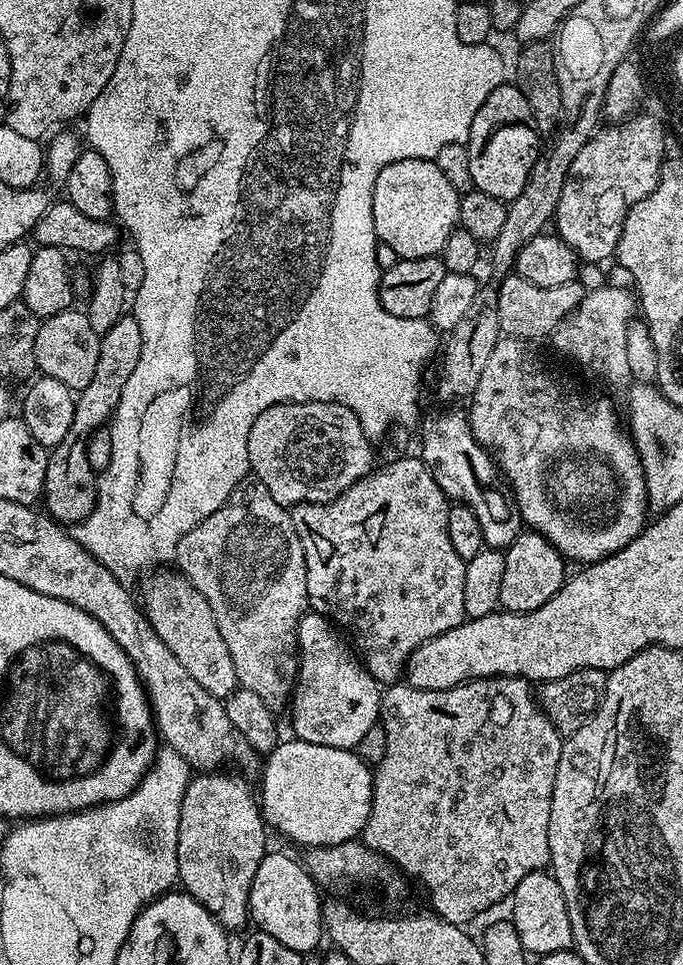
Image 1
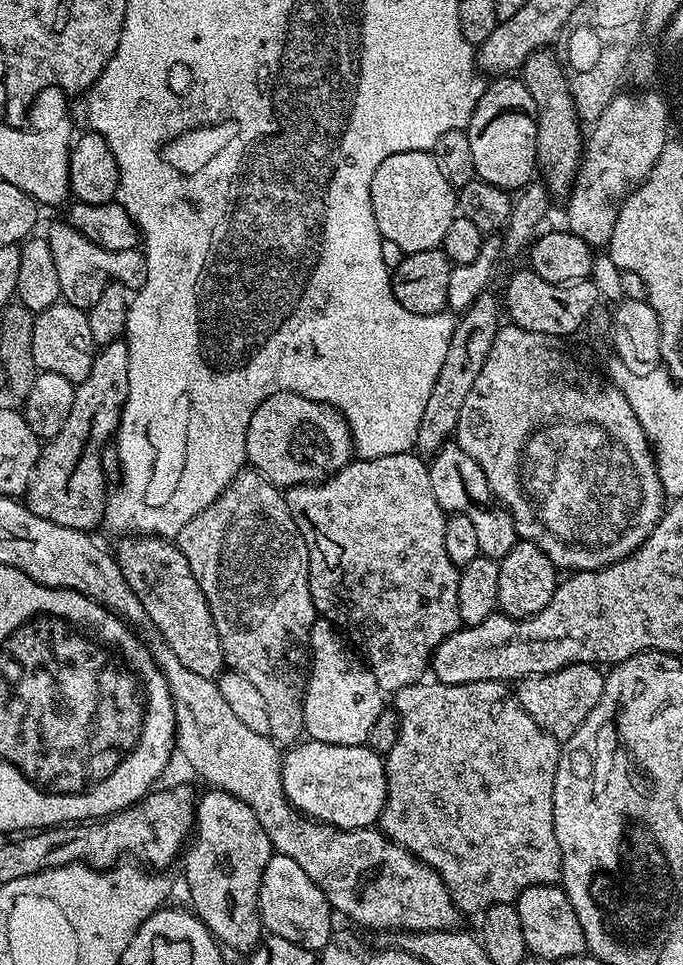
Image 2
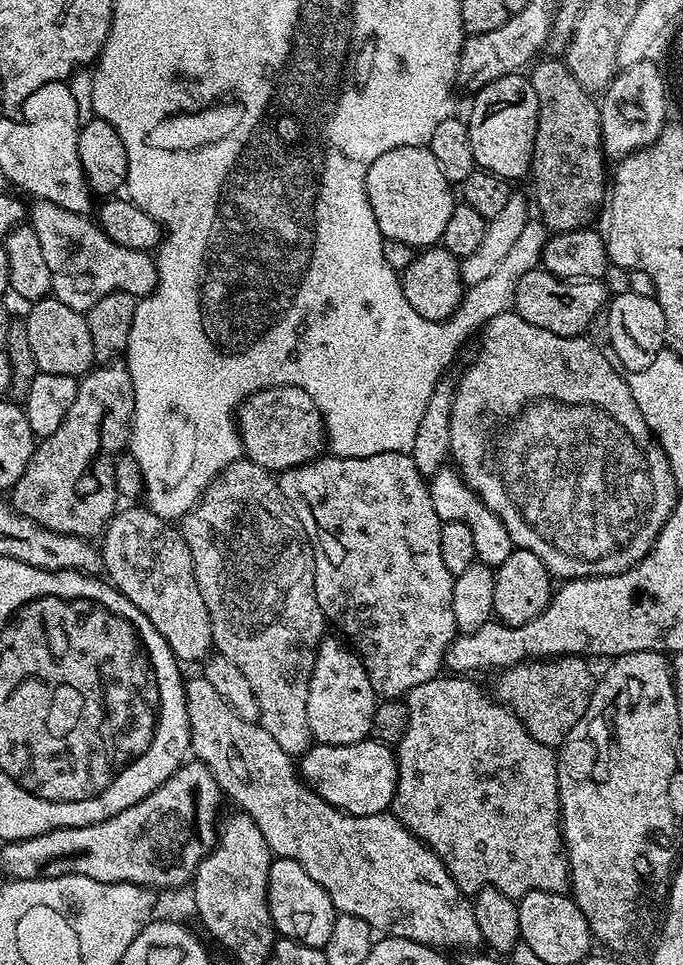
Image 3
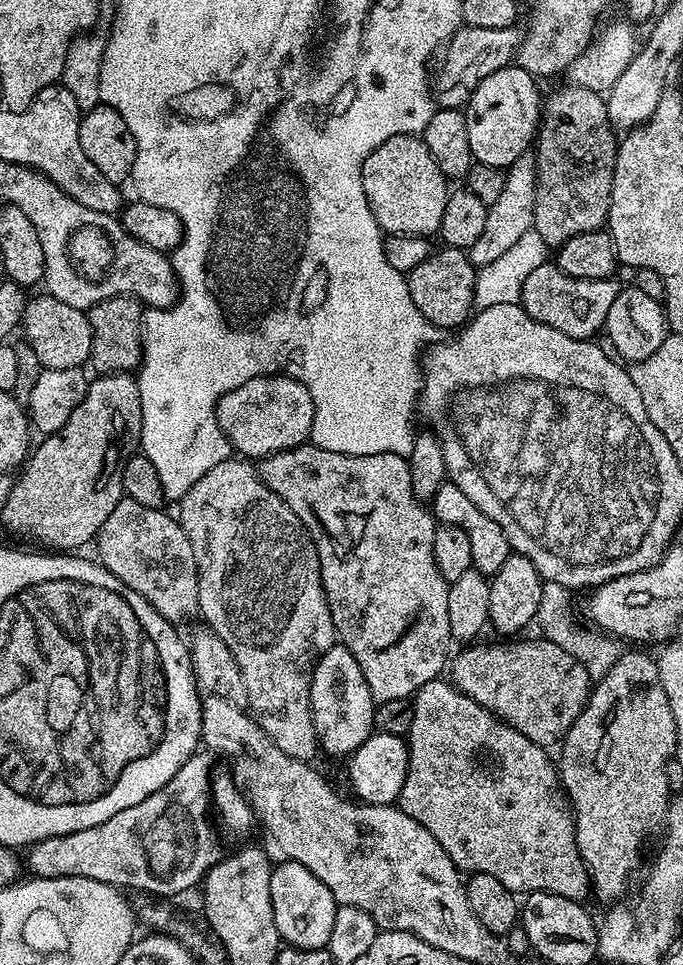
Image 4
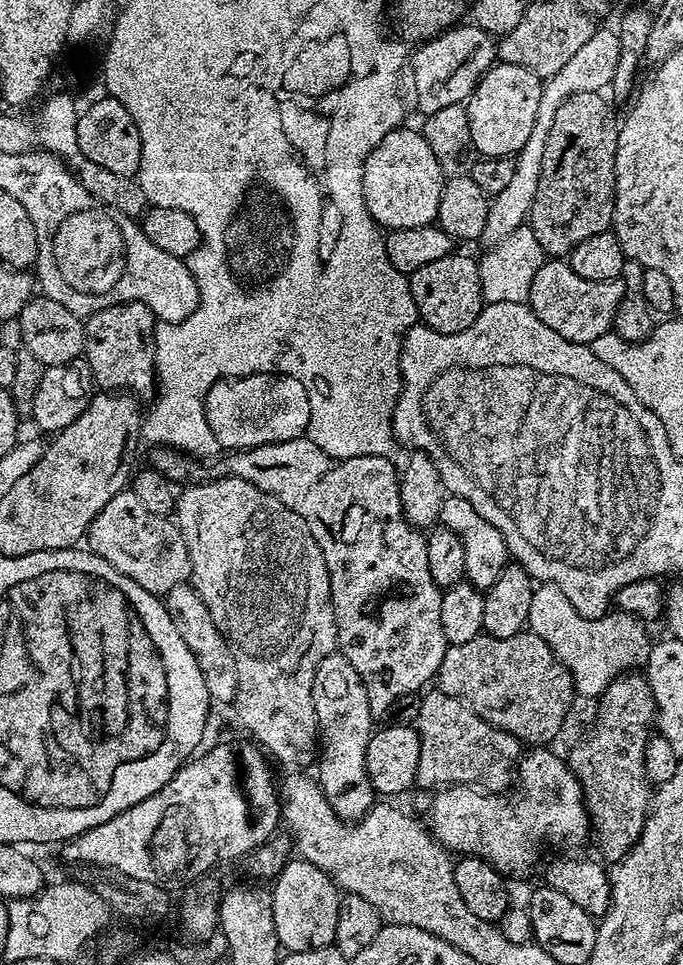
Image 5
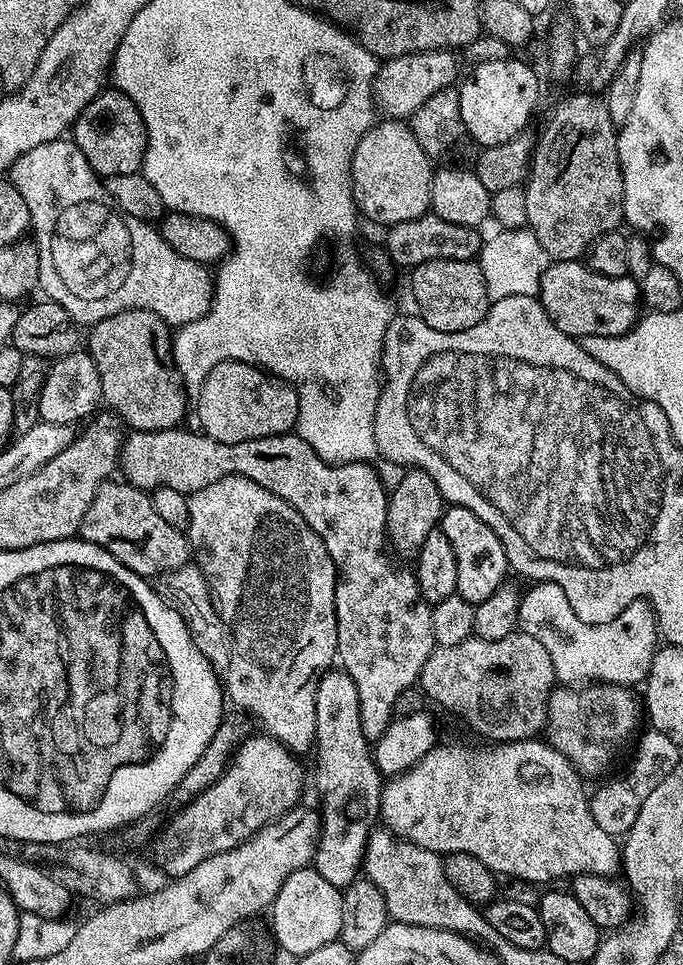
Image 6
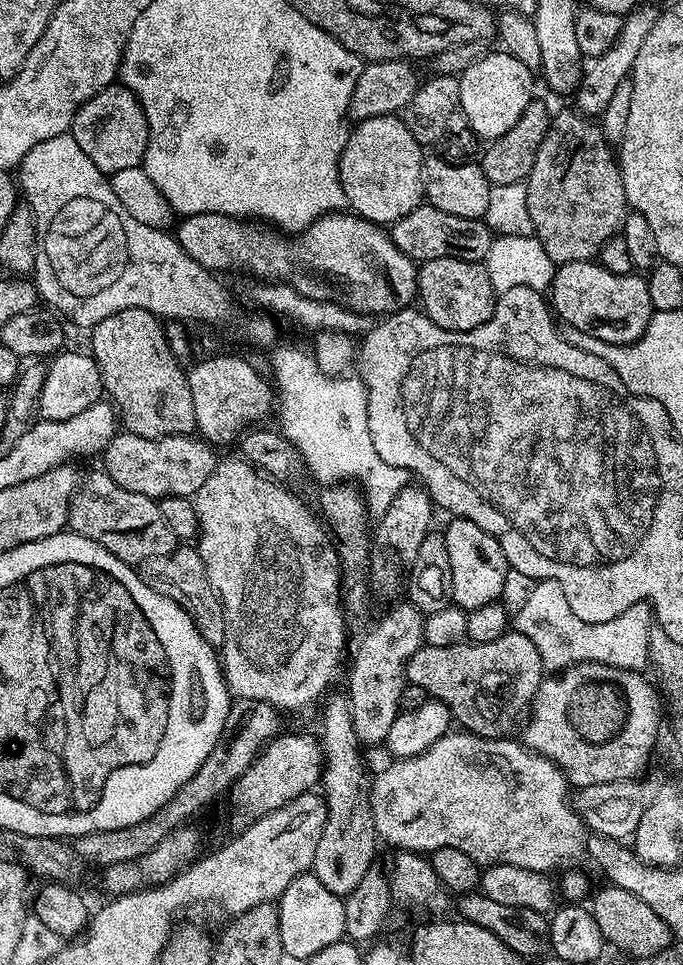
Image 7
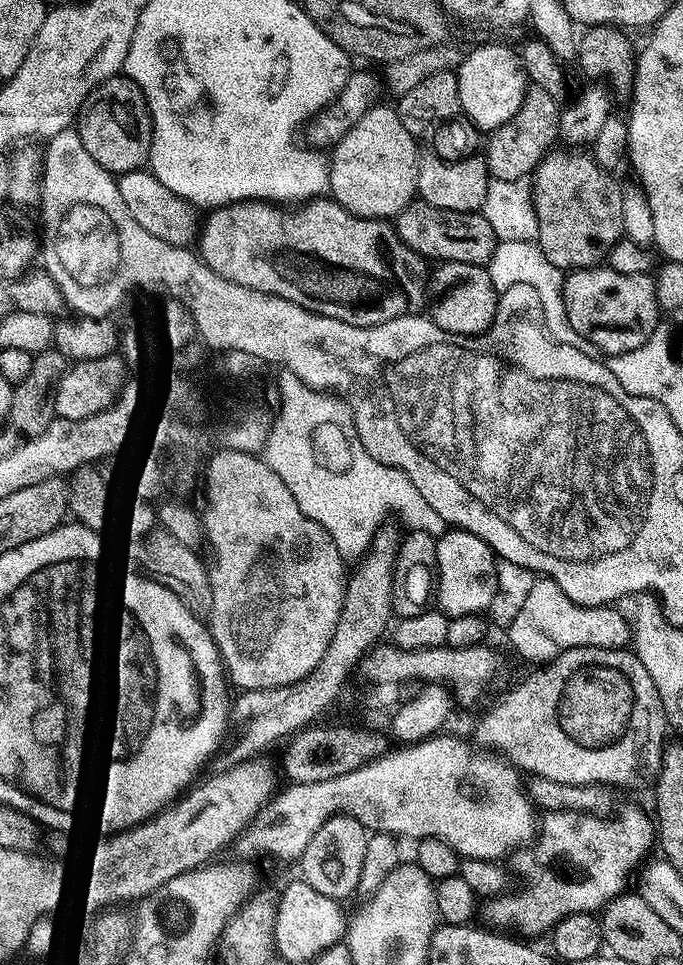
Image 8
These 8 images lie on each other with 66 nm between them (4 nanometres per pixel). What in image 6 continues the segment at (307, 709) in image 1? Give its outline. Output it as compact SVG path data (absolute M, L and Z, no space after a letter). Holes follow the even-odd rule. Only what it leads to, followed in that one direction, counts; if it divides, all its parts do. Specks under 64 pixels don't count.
M343 670L325 671L316 683L315 752L322 831L314 867L330 886L343 890L361 875L368 837L374 831L372 819L375 821L380 814L382 787L382 774L376 769L370 741L362 734L362 718L358 718L358 686Z

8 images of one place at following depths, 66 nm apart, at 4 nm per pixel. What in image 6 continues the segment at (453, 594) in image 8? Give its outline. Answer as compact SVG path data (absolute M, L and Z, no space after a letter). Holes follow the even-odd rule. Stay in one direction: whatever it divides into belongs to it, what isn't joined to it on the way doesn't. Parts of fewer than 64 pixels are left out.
M457 504L443 509L438 526L449 539L450 547L454 550L454 559L458 562L456 595L473 606L486 602L486 598L490 598L494 590L505 584L507 576L504 575L509 575L510 572L506 550L498 534L494 534L494 530L490 530L490 526L486 526L486 522L482 522L482 518L474 514L474 510L466 510Z

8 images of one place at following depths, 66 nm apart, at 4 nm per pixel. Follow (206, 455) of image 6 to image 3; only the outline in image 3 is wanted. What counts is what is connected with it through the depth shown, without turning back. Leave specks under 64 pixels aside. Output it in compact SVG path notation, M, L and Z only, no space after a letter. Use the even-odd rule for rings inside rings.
M383 452L369 456L324 454L309 464L299 464L279 473L278 483L285 504L296 515L302 530L308 535L308 541L312 543L314 594L318 598L320 609L324 611L329 625L337 624L345 632L343 635L350 641L351 647L363 662L366 674L370 678L370 686L374 686L377 697L385 700L404 698L410 690L414 690L414 686L422 686L422 682L435 680L441 675L445 667L444 656L458 635L454 622L454 586L452 585L454 577L442 563L442 546L440 546L442 521L438 518L438 510L434 510L434 502L430 502L429 481L419 472L411 455L407 452Z

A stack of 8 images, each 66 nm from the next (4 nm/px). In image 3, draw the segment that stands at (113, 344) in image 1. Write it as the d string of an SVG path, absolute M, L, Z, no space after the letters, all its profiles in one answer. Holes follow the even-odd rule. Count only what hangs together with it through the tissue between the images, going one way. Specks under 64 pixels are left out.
M109 362L93 367L92 371L77 383L74 406L70 406L62 426L58 426L54 434L43 437L32 451L22 478L18 478L18 482L10 490L12 507L30 518L38 527L49 528L51 532L78 536L87 541L99 537L108 527L108 521L118 511L115 464L117 457L129 447L133 410L134 382L130 382L127 363Z

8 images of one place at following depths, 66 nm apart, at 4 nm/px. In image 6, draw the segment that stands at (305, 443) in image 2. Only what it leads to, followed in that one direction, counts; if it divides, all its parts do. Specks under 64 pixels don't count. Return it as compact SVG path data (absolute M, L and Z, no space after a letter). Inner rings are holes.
M227 360L206 374L206 378L198 385L196 396L196 420L199 431L218 442L233 444L234 442L250 442L250 438L266 438L282 436L293 431L292 428L300 420L300 399L296 389L278 376L273 376L257 368L255 364L243 364L237 360Z

